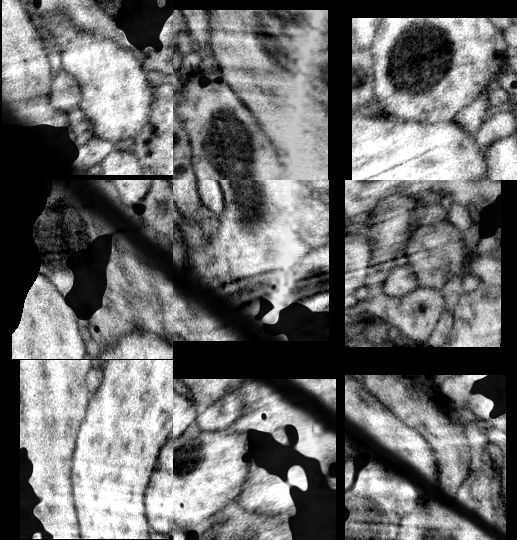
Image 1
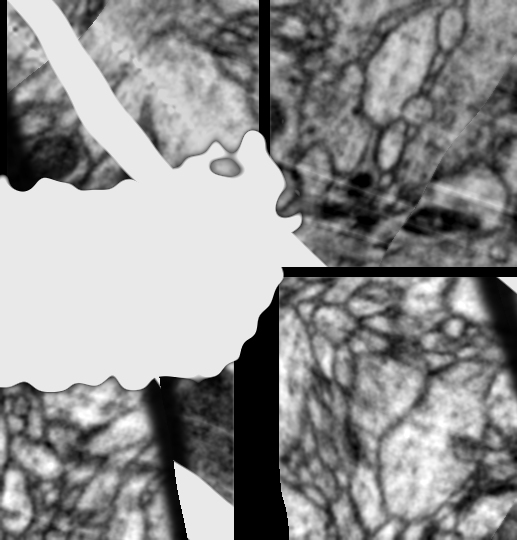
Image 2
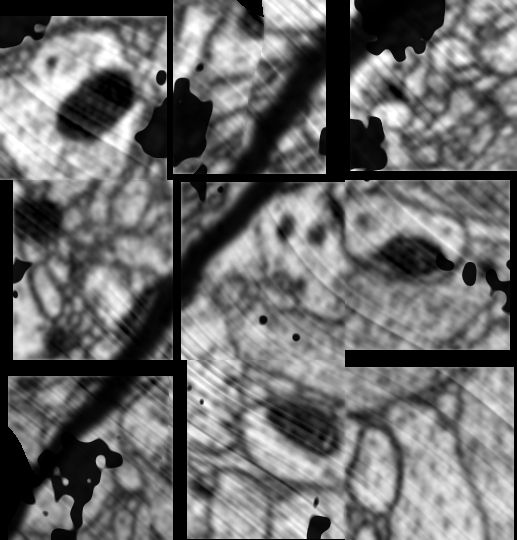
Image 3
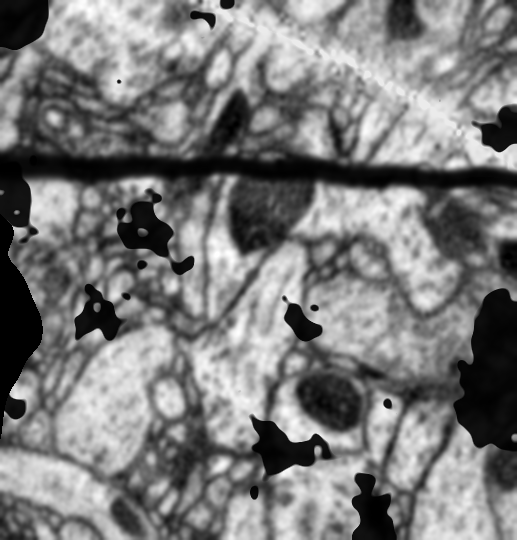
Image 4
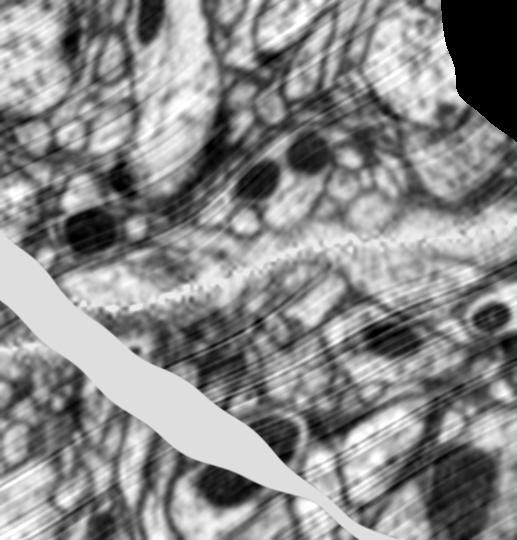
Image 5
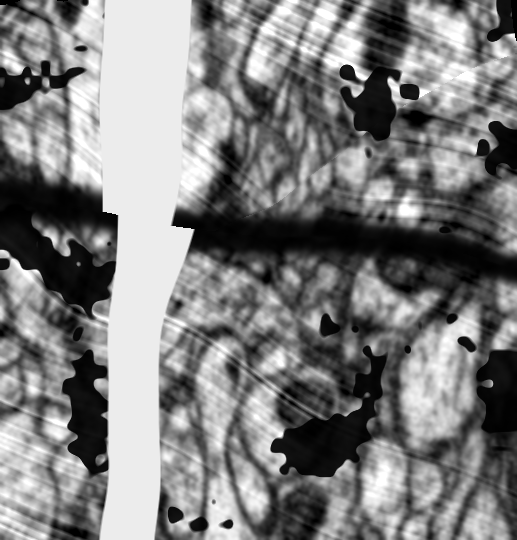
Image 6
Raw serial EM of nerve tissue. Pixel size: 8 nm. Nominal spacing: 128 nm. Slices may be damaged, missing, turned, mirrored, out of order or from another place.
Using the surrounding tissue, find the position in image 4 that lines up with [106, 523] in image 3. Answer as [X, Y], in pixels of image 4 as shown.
[152, 456]

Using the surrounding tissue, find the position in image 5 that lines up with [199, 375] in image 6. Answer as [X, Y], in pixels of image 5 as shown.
[125, 463]

